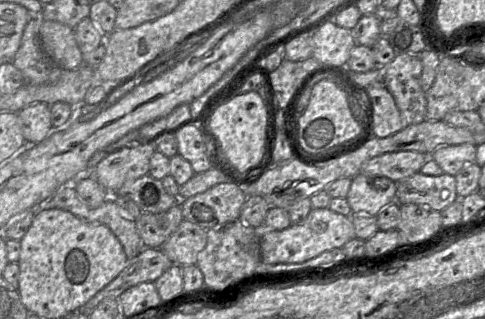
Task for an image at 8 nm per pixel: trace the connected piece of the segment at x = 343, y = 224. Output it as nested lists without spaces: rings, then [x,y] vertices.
[[[312,208],[303,222],[293,223],[283,230],[261,230],[260,249],[263,264],[301,263],[321,253],[342,248],[355,237],[350,215],[343,215],[326,208]]]

